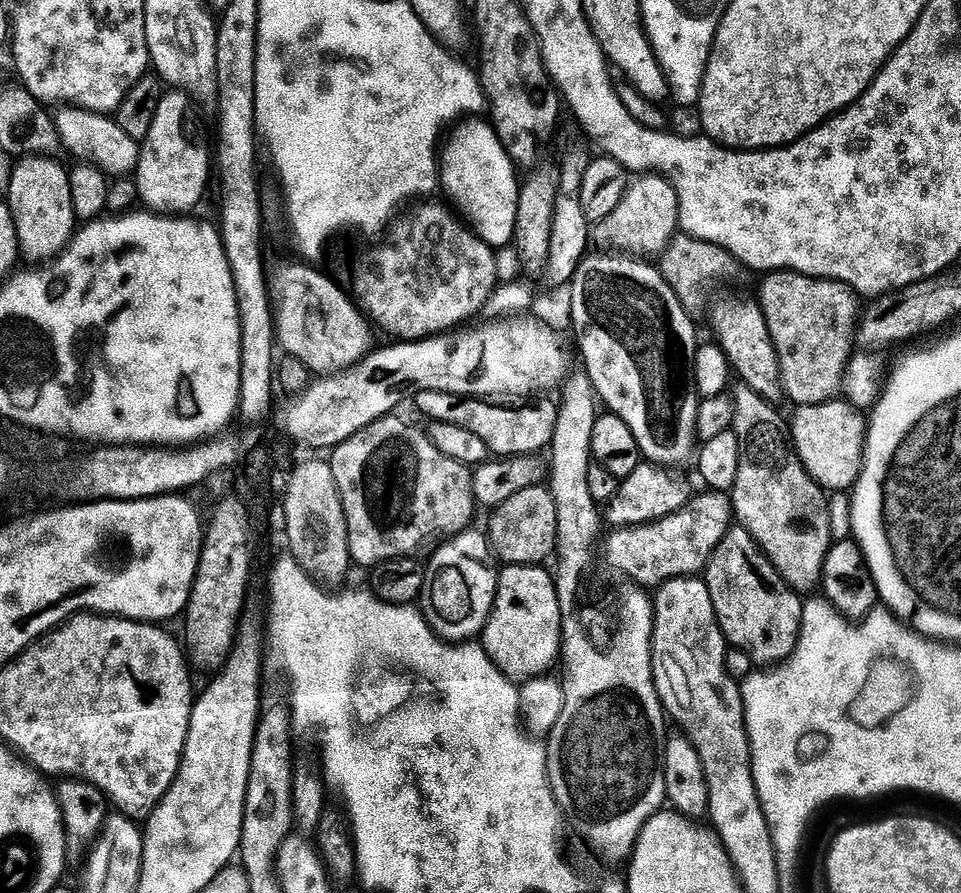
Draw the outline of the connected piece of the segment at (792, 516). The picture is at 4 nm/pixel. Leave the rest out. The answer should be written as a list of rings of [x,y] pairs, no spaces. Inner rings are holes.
[[[748,387],[738,388],[736,394],[734,393],[735,412],[731,427],[740,443],[738,478],[730,493],[735,523],[756,539],[756,545],[762,549],[769,562],[778,570],[780,577],[793,590],[801,594],[815,593],[821,583],[824,561],[834,543],[832,512],[828,509],[829,493],[821,488],[804,468],[796,449],[786,435],[786,420],[784,422],[776,413],[777,405]]]

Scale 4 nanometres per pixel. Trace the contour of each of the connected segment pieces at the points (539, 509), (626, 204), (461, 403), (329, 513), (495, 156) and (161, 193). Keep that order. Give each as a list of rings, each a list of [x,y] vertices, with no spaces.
[[[533,486],[514,493],[491,513],[492,521],[486,527],[490,548],[504,559],[505,565],[540,566],[553,559],[558,534],[558,511],[547,487]]]
[[[644,174],[633,179],[628,193],[618,207],[598,225],[591,229],[593,241],[601,244],[601,249],[616,254],[631,254],[636,258],[659,257],[677,235],[680,223],[680,203],[676,190],[665,177],[659,174]]]
[[[426,390],[414,397],[414,405],[422,415],[428,416],[429,421],[437,420],[454,426],[462,426],[470,430],[470,434],[478,434],[482,442],[486,442],[489,453],[497,457],[528,458],[531,452],[540,452],[549,447],[556,429],[557,405],[548,400],[541,402],[537,408],[510,408],[511,406],[496,407],[486,404],[477,398],[453,396],[450,393],[440,393]]]
[[[325,459],[297,463],[282,500],[286,514],[285,541],[287,547],[290,546],[289,553],[300,561],[304,572],[321,587],[328,590],[343,587],[348,570],[352,568],[349,527],[346,526],[345,511],[342,510],[341,496],[334,482],[331,463]]]
[[[468,118],[465,119],[463,122],[457,123],[455,127],[457,128],[453,130],[452,137],[450,137],[448,140],[448,145],[446,145],[445,148],[443,145],[442,151],[439,153],[438,156],[439,187],[442,189],[442,192],[444,188],[445,194],[448,195],[454,203],[456,203],[457,209],[455,208],[455,211],[459,213],[461,217],[463,217],[463,219],[466,221],[467,227],[471,228],[472,231],[480,237],[480,240],[482,242],[486,242],[487,244],[489,244],[489,246],[492,247],[493,250],[501,250],[500,248],[506,247],[507,244],[509,247],[509,245],[511,245],[516,239],[516,215],[518,214],[518,198],[520,197],[521,185],[521,181],[519,179],[516,180],[516,175],[518,175],[518,169],[516,165],[512,163],[512,159],[510,159],[506,154],[506,150],[502,146],[502,142],[498,138],[498,134],[496,133],[496,131],[494,131],[494,129],[492,129],[491,123],[484,121],[483,124],[483,122],[480,121],[480,118]]]
[[[168,90],[158,102],[158,114],[150,125],[150,134],[140,144],[140,161],[134,171],[139,203],[157,214],[188,214],[204,196],[208,175],[214,172],[214,162],[208,158],[208,148],[196,137],[196,128],[188,117],[188,93]]]

